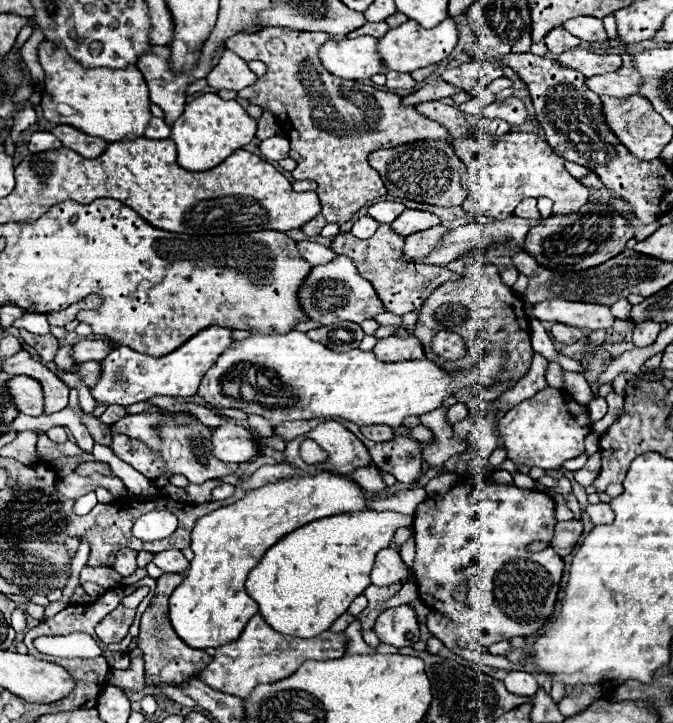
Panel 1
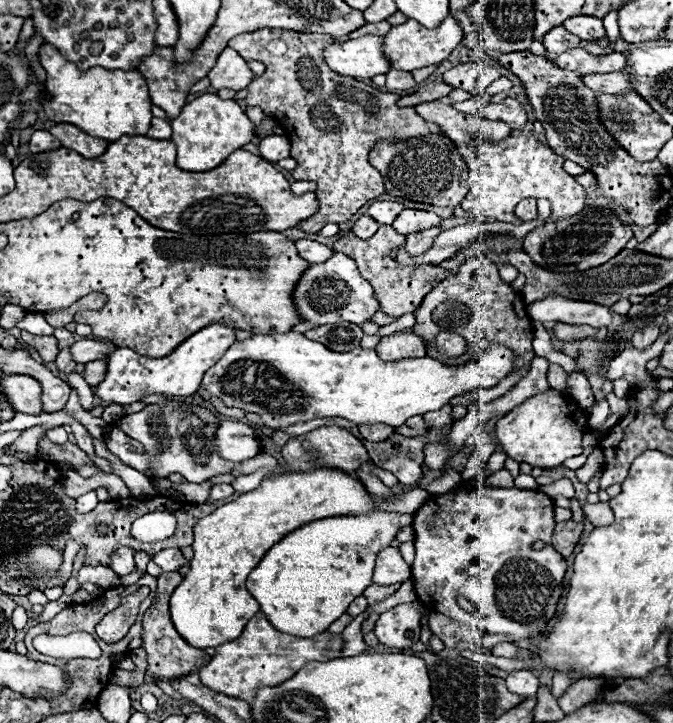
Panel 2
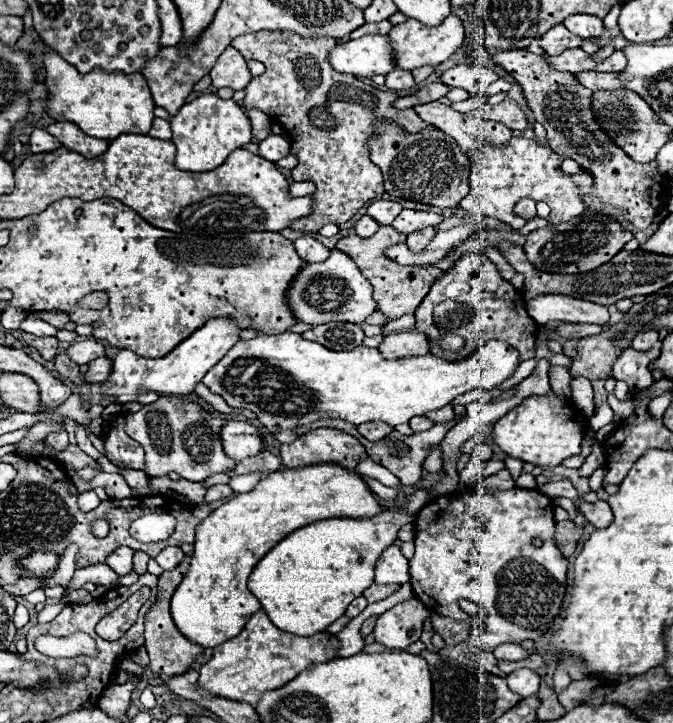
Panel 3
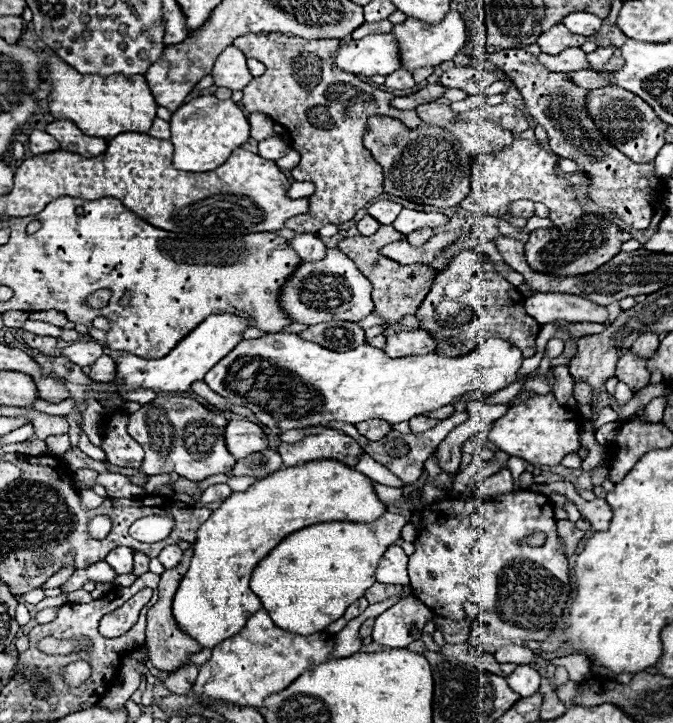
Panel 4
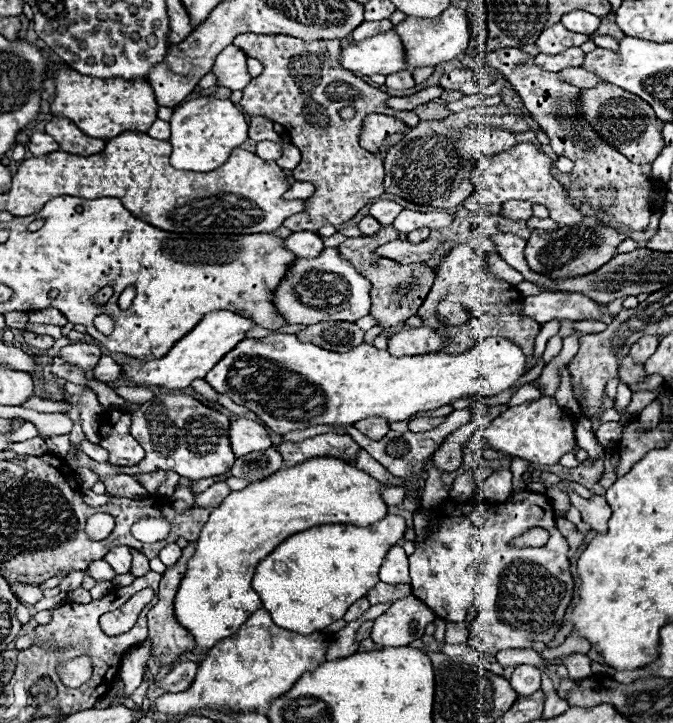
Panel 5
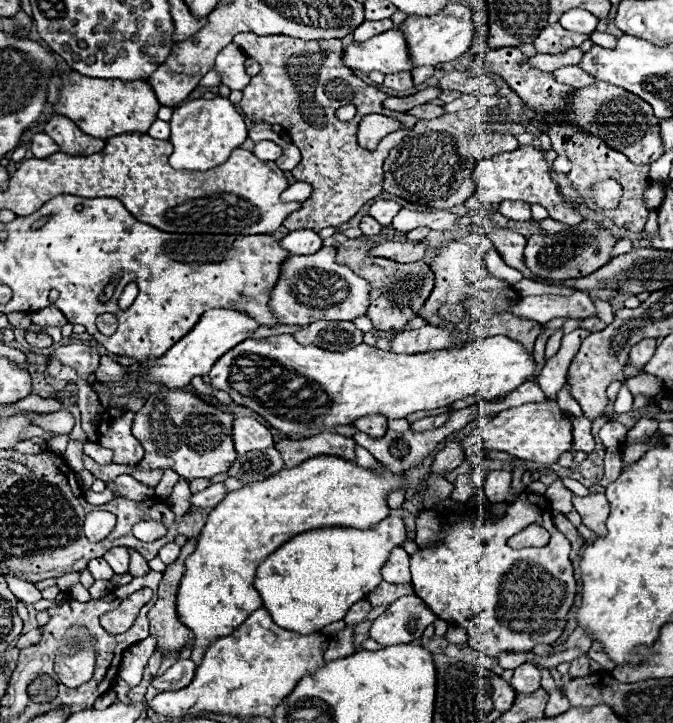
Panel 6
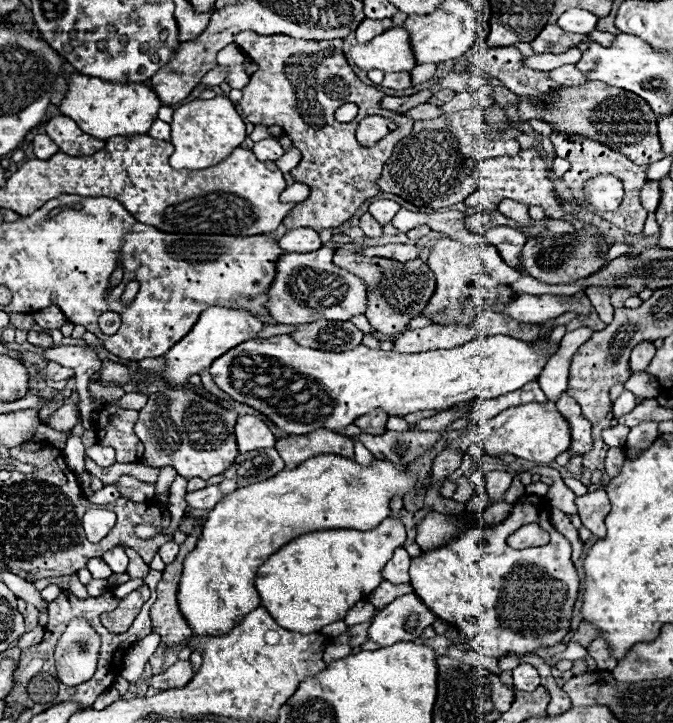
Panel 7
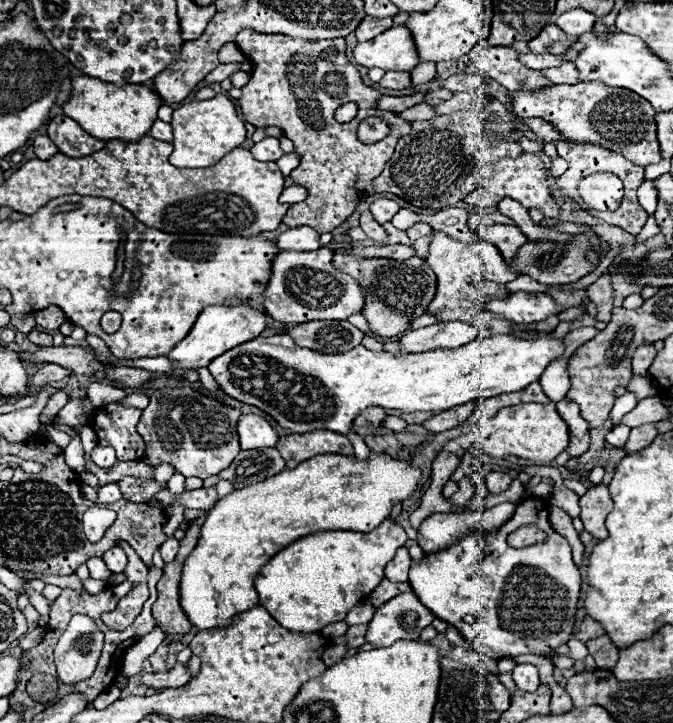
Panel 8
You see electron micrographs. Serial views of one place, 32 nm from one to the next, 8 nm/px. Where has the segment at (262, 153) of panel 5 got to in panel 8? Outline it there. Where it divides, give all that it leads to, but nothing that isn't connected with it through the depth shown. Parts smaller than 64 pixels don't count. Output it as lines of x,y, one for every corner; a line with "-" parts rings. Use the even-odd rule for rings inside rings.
268,136
268,138
260,140
260,142
256,142
256,144
250,148
250,152
252,152
254,158
260,160
260,162
274,162
274,160
278,160
278,158
282,156
280,140

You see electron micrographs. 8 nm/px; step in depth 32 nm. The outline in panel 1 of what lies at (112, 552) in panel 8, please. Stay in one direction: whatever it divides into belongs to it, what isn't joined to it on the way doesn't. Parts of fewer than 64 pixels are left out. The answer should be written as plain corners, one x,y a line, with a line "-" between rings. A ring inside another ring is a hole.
122,548
122,552
114,558
112,568
122,576
130,576
136,570
136,552
132,548

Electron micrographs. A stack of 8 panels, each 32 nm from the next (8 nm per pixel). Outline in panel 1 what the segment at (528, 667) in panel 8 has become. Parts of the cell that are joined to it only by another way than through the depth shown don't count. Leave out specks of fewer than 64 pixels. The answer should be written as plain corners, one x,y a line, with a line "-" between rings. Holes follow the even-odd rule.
510,672
504,678
504,684
510,692
520,694
520,696
534,696
538,690
536,678
530,672

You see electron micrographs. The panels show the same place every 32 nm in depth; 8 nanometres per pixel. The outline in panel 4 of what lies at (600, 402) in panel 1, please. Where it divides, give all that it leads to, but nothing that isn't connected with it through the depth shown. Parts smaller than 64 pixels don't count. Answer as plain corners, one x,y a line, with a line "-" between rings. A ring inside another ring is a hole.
603,407
592,421
594,429
608,423
620,420
619,415
611,407

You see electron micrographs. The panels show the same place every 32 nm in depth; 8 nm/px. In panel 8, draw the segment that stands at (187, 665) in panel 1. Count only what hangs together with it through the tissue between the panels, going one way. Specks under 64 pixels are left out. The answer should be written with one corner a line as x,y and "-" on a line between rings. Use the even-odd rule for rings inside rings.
206,516
192,520
190,528
180,540
178,556
170,564
164,566
164,576
158,582
158,600
152,606
152,614
154,614
156,624
162,626
162,630
166,632
168,640
178,640
180,636
188,634
192,626
180,606
180,576
182,576
182,568
184,568
188,554
196,548
204,518

